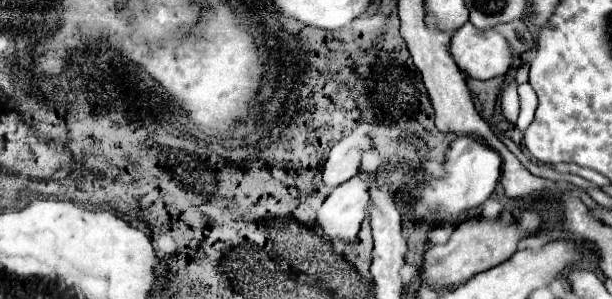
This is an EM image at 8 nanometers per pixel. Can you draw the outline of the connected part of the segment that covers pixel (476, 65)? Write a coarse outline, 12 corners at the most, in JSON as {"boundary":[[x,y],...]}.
{"boundary":[[467,22],[449,42],[457,68],[475,80],[513,64],[507,40]]}

